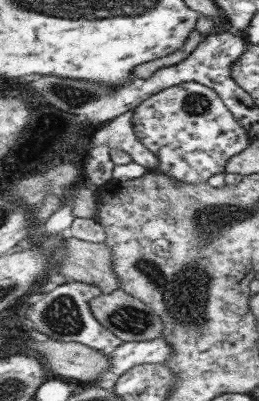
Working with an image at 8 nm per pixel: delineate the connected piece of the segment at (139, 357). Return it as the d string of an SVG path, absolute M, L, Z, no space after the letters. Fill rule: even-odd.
M162 337L143 342L123 342L121 346L104 350L104 354L109 359L109 363L111 363L111 368L109 368L107 374L113 374L113 376L118 377L121 377L133 366L144 363L163 364L171 356L175 356L171 345Z

